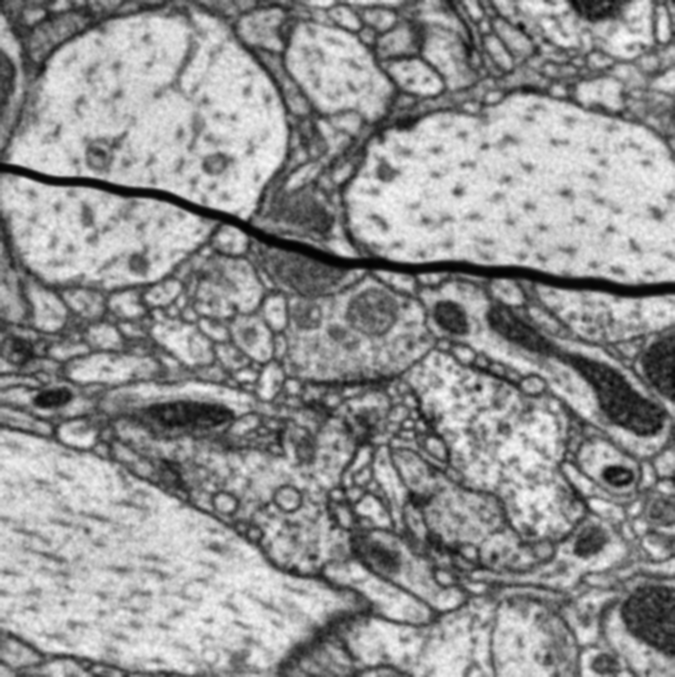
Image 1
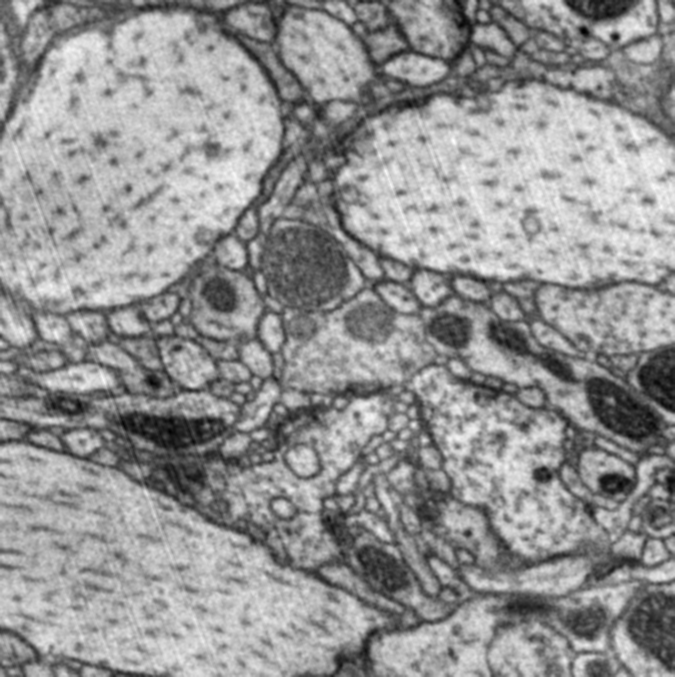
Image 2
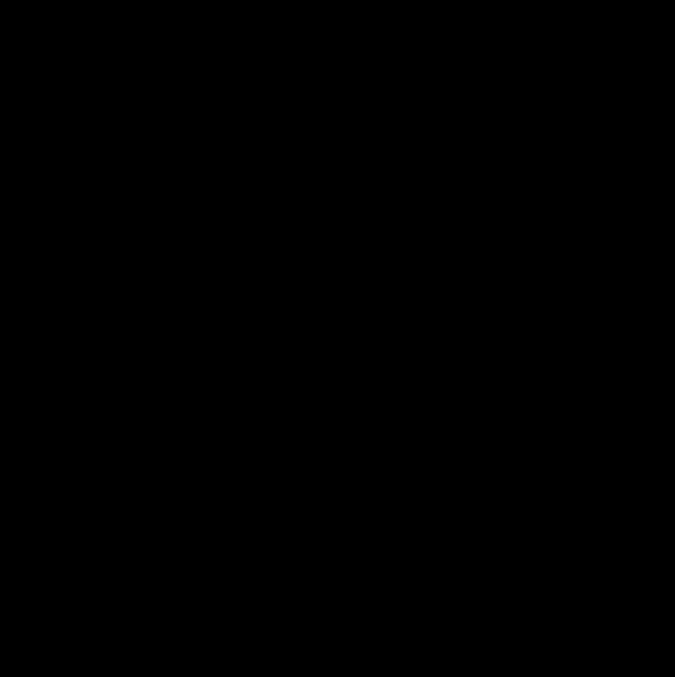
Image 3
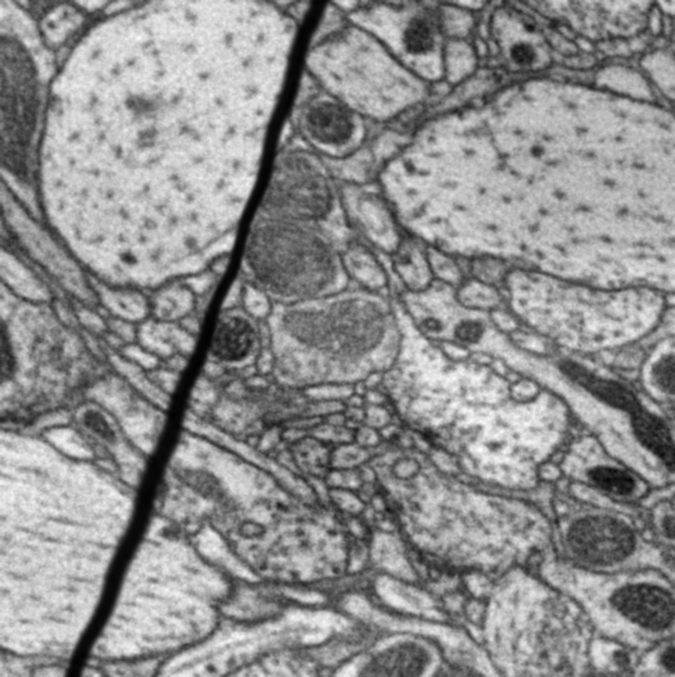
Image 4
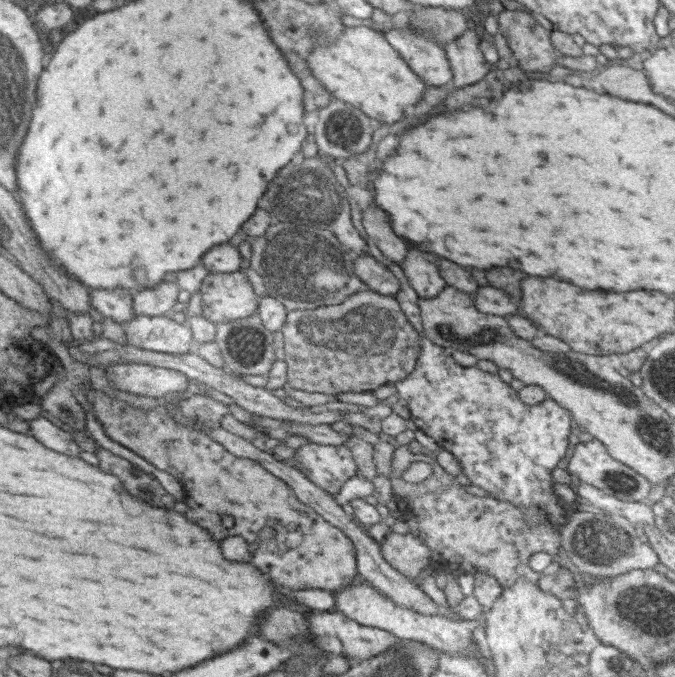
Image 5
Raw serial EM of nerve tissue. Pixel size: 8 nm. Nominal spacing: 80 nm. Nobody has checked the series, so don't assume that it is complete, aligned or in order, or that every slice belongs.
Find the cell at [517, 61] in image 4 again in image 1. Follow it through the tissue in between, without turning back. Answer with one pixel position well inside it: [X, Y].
[516, 44]

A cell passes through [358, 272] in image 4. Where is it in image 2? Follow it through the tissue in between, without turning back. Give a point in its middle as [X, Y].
[400, 300]

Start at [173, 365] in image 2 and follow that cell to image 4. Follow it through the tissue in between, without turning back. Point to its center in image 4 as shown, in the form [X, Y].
[164, 339]

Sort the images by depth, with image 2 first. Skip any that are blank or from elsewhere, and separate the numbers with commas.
2, 1, 5, 4

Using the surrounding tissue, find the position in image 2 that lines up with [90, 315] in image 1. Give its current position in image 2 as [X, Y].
[88, 327]

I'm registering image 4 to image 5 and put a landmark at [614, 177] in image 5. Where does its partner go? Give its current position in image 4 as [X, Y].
[606, 174]

